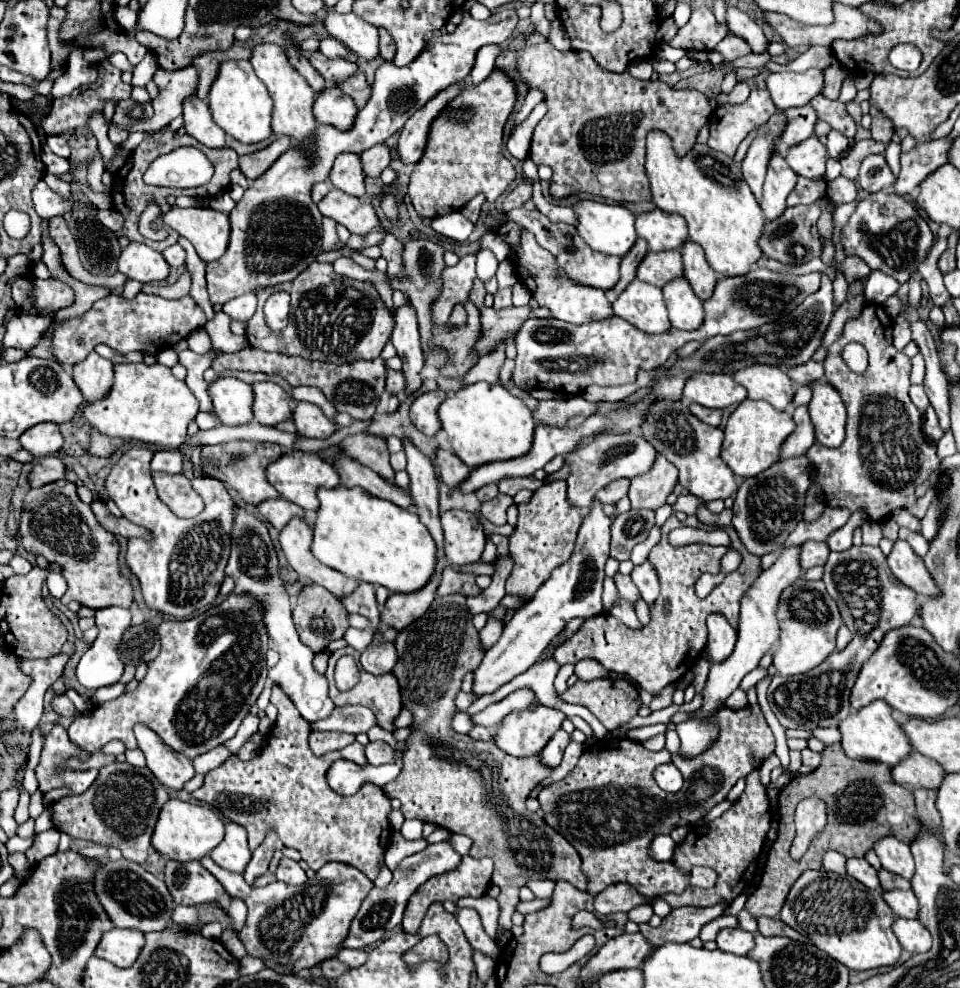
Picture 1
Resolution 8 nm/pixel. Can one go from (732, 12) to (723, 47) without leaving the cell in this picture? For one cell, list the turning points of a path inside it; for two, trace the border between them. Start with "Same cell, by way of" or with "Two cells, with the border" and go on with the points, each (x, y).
Two cells, with the border (730, 32), (733, 32), (735, 35), (738, 35), (739, 37), (745, 39), (745, 41), (747, 41), (747, 43), (751, 46), (752, 52)

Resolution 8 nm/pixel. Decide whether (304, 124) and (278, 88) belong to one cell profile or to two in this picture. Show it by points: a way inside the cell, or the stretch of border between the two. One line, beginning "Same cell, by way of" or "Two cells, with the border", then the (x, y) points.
Same cell, by way of (283, 114)

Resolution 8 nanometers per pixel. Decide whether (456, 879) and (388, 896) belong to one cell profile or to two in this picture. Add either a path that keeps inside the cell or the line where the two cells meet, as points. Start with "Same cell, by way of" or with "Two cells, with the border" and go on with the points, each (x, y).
Two cells, with the border (402, 925), (404, 911), (413, 893), (416, 893), (421, 888), (421, 885), (431, 879), (431, 877), (455, 870), (461, 864), (462, 856)

